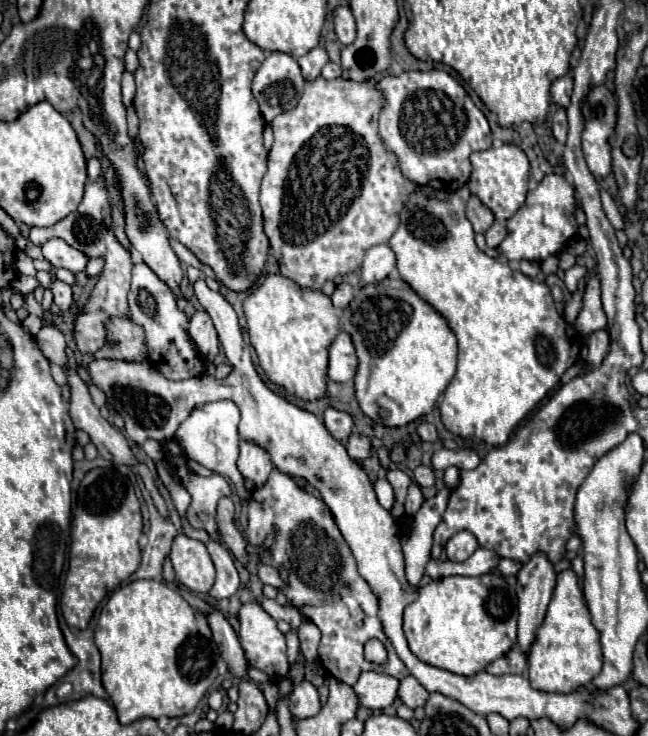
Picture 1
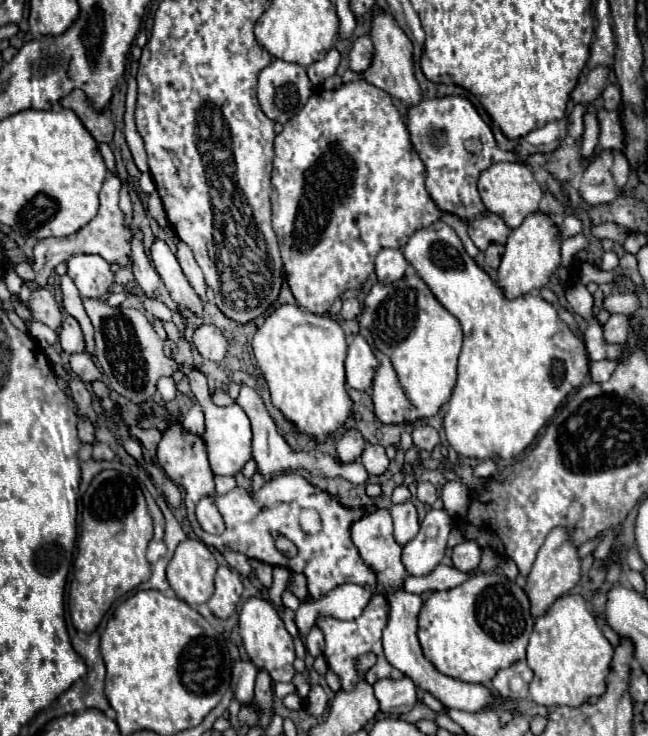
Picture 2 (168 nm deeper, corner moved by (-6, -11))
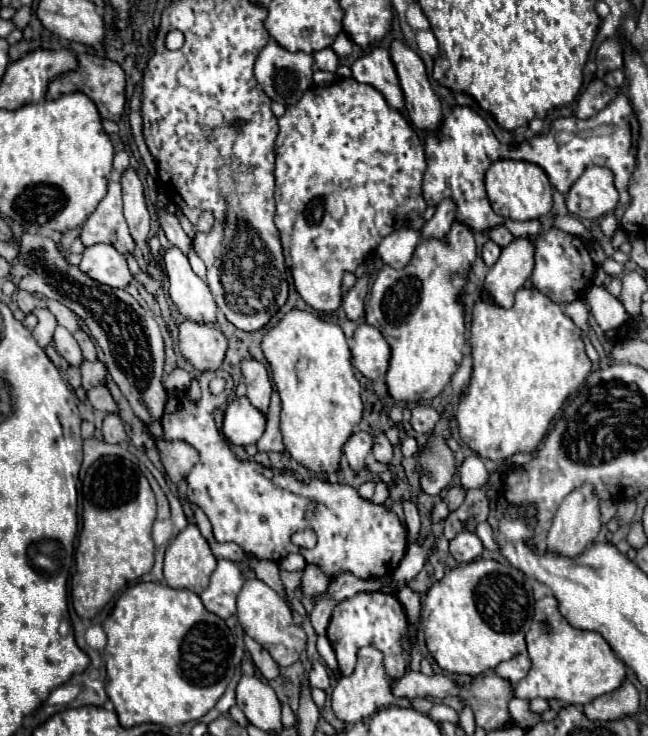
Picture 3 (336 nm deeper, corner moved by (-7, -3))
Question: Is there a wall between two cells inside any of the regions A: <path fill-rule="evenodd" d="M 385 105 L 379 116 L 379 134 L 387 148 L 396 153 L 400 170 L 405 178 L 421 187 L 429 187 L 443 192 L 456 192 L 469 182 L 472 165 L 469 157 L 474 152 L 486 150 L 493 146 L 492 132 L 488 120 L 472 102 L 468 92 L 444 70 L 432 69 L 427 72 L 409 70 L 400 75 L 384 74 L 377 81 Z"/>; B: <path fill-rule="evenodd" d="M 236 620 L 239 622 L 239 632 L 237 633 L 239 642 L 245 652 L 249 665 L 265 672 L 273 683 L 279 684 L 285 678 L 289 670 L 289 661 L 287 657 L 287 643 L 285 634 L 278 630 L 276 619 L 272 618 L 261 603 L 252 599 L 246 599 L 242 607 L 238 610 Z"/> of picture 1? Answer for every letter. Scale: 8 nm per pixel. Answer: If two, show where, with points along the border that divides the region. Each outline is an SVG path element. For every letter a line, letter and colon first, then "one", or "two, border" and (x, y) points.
A: one
B: one

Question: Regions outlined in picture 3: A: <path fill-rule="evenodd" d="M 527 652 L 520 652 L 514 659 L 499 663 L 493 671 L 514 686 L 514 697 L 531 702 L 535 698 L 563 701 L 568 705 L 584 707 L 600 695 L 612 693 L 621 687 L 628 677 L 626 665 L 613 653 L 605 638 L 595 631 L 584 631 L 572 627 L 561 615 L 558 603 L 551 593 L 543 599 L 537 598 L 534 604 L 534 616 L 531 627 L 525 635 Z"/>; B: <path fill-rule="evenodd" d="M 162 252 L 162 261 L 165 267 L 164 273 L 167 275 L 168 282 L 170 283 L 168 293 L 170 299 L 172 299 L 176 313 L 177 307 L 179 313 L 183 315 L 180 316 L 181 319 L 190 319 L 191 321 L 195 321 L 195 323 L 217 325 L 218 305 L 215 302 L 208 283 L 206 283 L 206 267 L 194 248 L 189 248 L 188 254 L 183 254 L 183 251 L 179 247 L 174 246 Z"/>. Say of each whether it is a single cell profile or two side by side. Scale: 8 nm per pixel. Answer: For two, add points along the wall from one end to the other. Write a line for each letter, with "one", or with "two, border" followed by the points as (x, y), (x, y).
A: two, border (527, 652), (530, 660), (529, 669), (515, 686)
B: two, border (187, 254), (190, 266), (205, 280)

